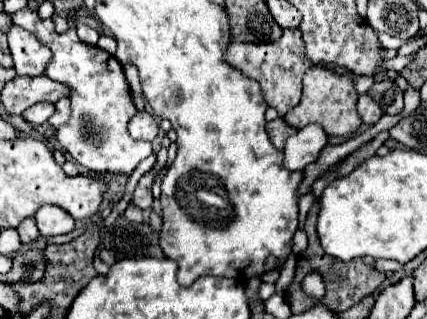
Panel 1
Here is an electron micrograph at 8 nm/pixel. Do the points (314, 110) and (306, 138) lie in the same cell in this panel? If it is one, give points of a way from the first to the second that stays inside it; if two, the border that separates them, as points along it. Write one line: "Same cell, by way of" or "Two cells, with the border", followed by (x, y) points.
Two cells, with the border (298, 130), (308, 126), (308, 124), (316, 123), (324, 127), (325, 133), (329, 137)

